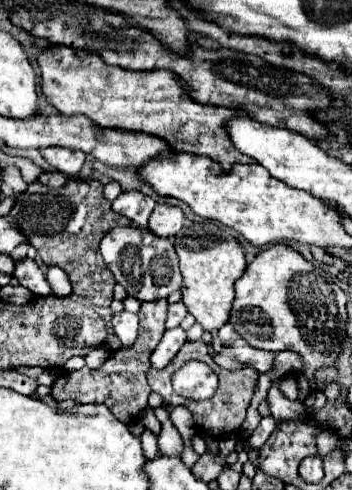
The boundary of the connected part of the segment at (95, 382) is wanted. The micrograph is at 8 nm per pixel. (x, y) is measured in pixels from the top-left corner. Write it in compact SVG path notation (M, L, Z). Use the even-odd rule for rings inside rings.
M167 299L141 303L139 313L141 327L135 345L111 353L111 357L103 363L101 369L89 371L87 367L83 367L79 371L71 371L65 377L59 377L53 385L51 395L55 399L73 399L77 403L105 403L119 421L129 425L129 421L137 419L139 413L147 407L147 397L151 393L151 387L147 383L147 371L151 367L149 357L165 333L165 317L167 317Z

